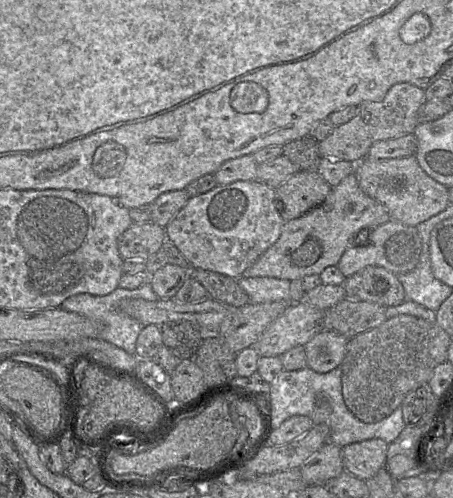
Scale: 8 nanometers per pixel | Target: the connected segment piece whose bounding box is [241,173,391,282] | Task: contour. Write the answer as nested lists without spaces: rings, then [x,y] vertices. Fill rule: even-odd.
[[[352,173],[331,189],[323,204],[299,218],[285,222],[278,240],[241,277],[271,277],[291,282],[296,279],[302,280],[308,275],[320,275],[327,267],[337,266],[346,249],[353,246],[353,238],[358,231],[376,228],[390,220],[391,217],[386,208],[361,190]]]

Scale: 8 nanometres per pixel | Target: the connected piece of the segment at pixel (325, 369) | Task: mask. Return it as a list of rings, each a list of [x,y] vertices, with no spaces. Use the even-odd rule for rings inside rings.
[[[323,330],[304,347],[307,367],[325,374],[340,366],[349,339],[332,331]]]

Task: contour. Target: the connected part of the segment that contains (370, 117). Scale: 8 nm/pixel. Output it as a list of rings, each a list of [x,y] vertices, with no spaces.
[[[407,82],[394,84],[381,101],[363,102],[355,117],[335,126],[330,135],[318,143],[321,157],[358,163],[367,157],[374,143],[413,134],[418,124],[418,112],[426,101],[422,88]]]

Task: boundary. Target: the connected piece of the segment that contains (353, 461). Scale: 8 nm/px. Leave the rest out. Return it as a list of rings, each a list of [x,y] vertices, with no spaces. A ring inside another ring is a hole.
[[[370,439],[349,444],[342,448],[344,471],[369,481],[386,463],[388,444],[381,439]]]

